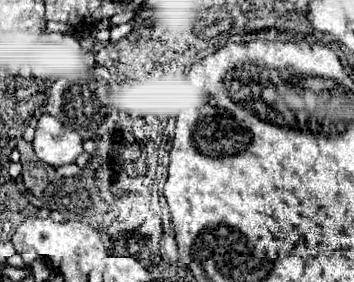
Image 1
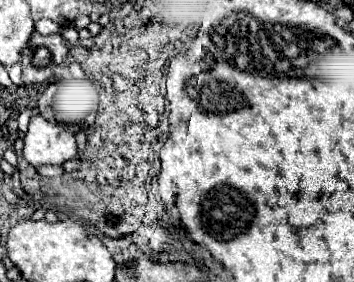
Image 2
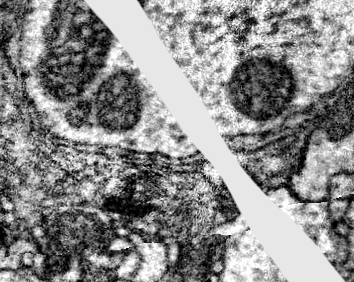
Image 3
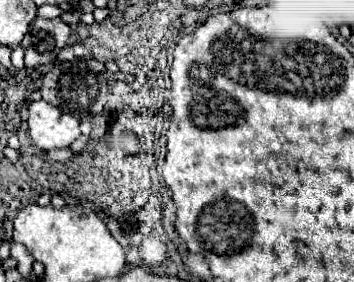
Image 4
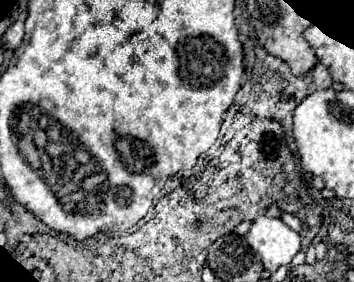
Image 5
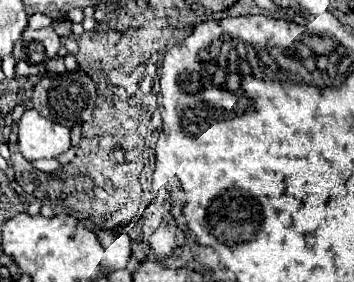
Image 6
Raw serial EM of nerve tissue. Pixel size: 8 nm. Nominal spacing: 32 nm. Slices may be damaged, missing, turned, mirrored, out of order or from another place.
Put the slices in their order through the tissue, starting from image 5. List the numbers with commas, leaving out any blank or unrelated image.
5, 2, 6, 4, 3, 1

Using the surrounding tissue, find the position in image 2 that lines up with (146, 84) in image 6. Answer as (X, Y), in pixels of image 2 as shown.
(152, 89)

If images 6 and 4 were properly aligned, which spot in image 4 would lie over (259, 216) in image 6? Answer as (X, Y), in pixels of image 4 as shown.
(249, 225)

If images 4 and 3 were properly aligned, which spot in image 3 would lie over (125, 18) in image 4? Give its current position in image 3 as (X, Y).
(13, 184)

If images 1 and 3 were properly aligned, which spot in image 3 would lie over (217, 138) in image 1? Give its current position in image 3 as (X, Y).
(119, 105)

